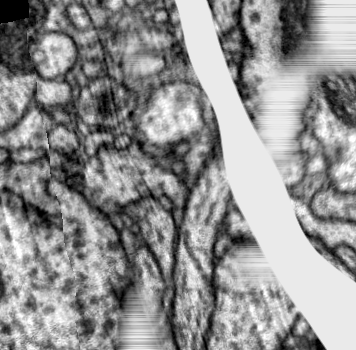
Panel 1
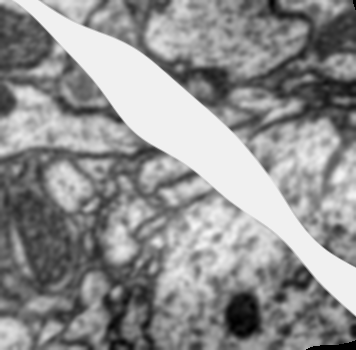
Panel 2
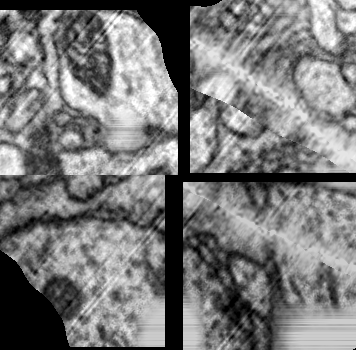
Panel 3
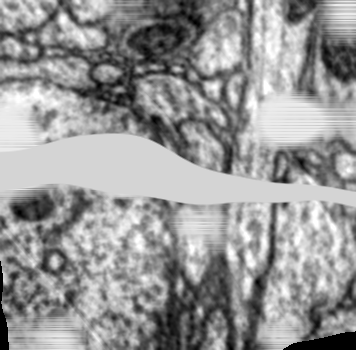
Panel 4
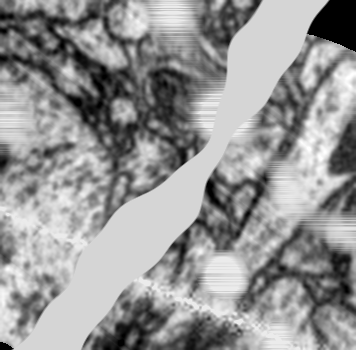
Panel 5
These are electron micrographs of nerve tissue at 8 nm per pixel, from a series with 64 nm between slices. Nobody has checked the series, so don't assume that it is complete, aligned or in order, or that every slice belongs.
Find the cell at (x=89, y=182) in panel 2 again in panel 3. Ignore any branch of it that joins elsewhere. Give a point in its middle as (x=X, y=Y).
(x=322, y=82)

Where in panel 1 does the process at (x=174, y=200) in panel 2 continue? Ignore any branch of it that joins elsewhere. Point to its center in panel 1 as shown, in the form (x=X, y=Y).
(x=150, y=287)

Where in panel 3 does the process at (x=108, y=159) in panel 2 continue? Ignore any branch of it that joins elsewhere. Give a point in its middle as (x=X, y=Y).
(x=20, y=115)

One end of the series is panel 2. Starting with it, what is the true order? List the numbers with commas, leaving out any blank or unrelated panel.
2, 5, 4, 1, 3

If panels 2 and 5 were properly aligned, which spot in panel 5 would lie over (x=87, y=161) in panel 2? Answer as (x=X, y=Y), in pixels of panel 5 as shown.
(x=249, y=198)

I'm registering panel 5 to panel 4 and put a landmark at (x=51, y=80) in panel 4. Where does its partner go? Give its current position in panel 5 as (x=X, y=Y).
(x=58, y=83)

